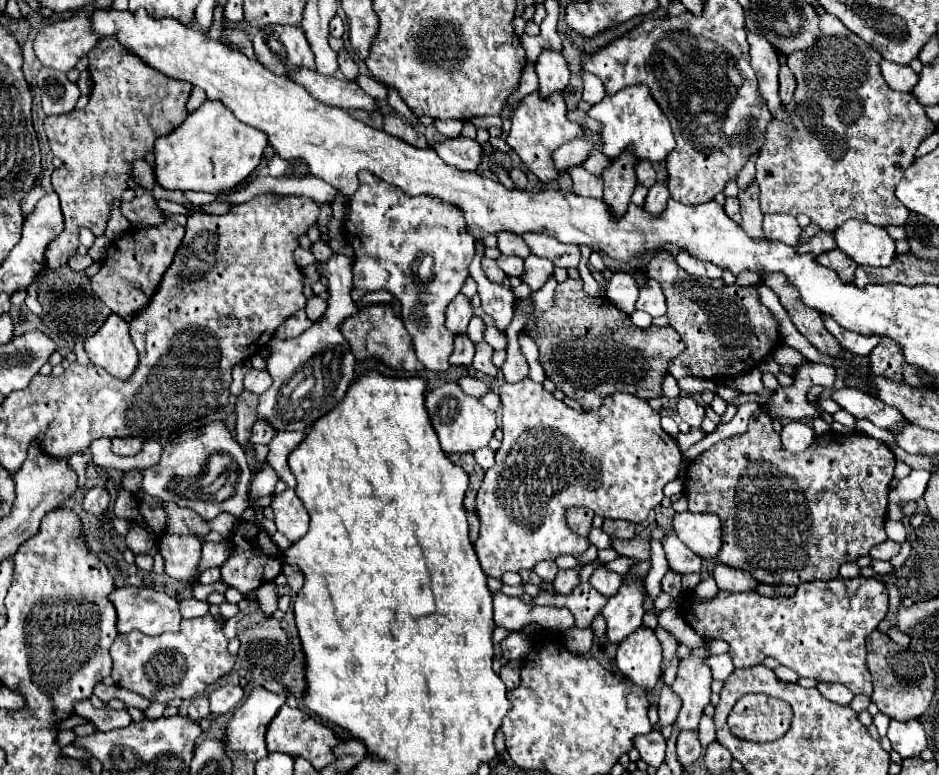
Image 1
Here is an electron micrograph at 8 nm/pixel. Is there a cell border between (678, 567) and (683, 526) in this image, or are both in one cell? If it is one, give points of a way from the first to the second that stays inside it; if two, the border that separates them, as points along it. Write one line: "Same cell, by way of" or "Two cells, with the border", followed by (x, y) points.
Two cells, with the border (672, 532), (695, 555), (701, 557), (702, 560)

